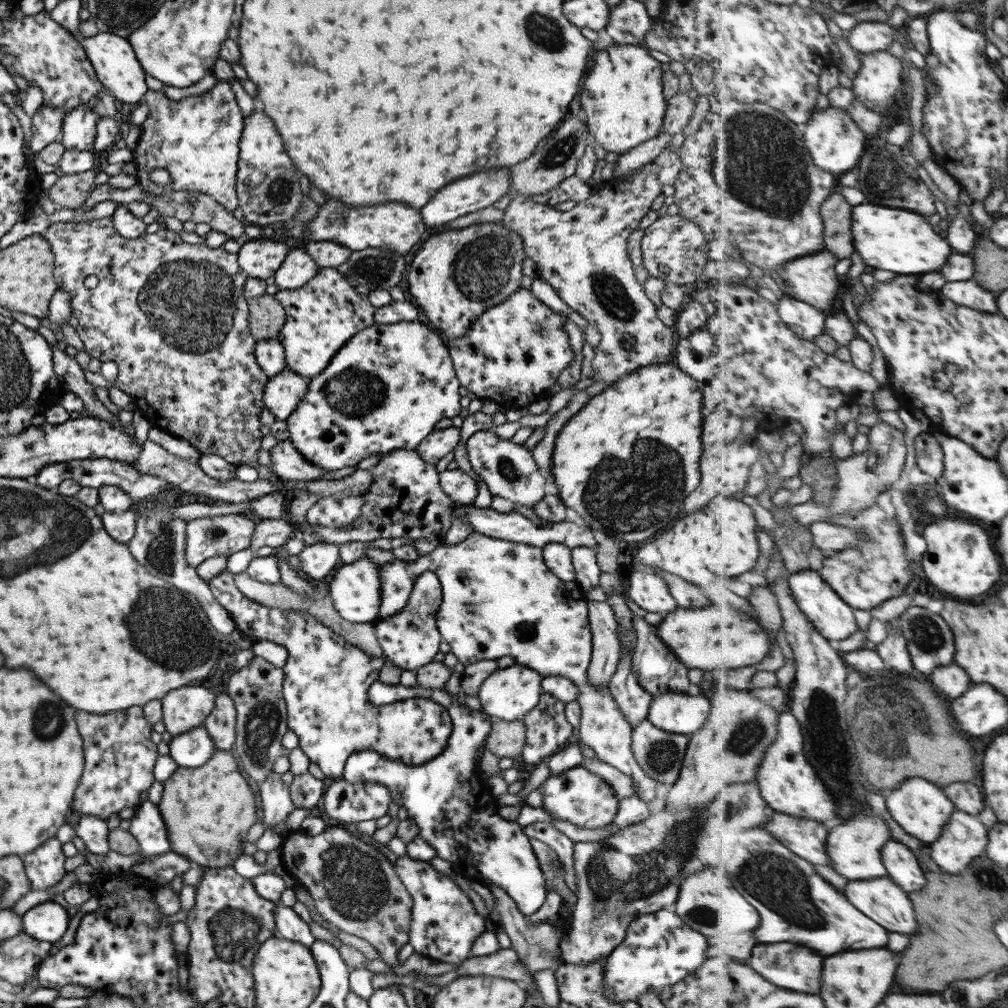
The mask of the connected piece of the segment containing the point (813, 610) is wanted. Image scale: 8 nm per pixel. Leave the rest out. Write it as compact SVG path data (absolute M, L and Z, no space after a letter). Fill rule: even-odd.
M806 569L792 574L789 581L798 604L828 640L846 640L861 630L855 608L834 590L820 571Z

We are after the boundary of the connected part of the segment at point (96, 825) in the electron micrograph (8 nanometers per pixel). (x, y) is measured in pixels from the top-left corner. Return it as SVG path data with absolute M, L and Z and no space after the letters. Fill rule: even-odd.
M89 815L80 816L78 825L74 826L77 836L82 838L86 845L86 852L96 855L102 854L113 859L112 851L108 844L109 830L106 820Z

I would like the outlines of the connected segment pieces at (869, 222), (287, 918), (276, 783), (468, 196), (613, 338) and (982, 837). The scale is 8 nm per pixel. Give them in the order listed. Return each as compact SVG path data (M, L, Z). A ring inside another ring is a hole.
M860 204L854 209L853 231L855 246L860 254L864 254L864 260L880 270L916 275L936 270L942 272L954 254L952 244L934 232L934 226L928 222L928 218L910 210Z
M283 904L275 908L277 935L309 947L317 938L311 933L311 927L292 909Z
M276 770L270 772L268 778L260 785L260 800L262 800L263 823L266 829L272 829L295 810L289 786L280 780Z
M492 168L492 170L486 170L486 172L480 172L480 174L474 174L472 178L462 178L462 180L456 180L448 186L444 186L422 210L422 220L424 224L428 226L442 226L446 222L452 222L460 216L466 216L470 212L476 212L482 210L482 208L488 208L493 205L497 200L500 200L505 194L511 192L511 176L510 168Z
M654 162L649 163L646 167L645 170L650 171L647 173L645 171L643 175L637 177L634 182L630 183L630 187L628 187L629 183L627 183L626 186L624 186L624 190L612 190L612 188L608 188L608 190L606 190L606 188L604 188L604 190L602 189L600 192L596 192L596 194L592 193L586 200L579 202L569 211L558 211L549 204L534 202L530 198L524 198L522 194L518 194L516 196L514 195L513 199L509 202L509 205L505 208L503 216L502 224L522 237L525 257L530 258L532 262L536 262L538 277L548 283L554 289L554 291L556 291L556 294L558 294L564 304L570 306L572 310L578 312L578 314L580 314L580 316L582 316L582 318L588 322L588 325L597 328L598 332L601 334L602 339L600 344L594 347L595 356L592 360L593 371L595 374L597 374L592 376L593 380L595 381L602 380L602 382L614 383L618 378L620 378L620 376L622 376L622 374L626 372L631 372L638 367L660 362L666 356L668 356L670 352L672 352L672 348L674 348L674 330L672 330L672 328L668 328L668 326L665 326L658 319L658 316L656 316L656 306L654 303L652 303L652 301L650 301L650 299L648 299L643 286L641 286L636 280L633 263L631 262L627 251L627 242L629 236L632 234L632 232L638 229L640 220L646 216L646 212L651 210L652 202L654 202L654 199L662 190L661 184L659 184L657 181L657 173L655 171L656 164Z
M958 810L958 814L954 814L954 822L946 826L946 834L931 845L934 848L933 860L942 869L958 874L986 852L990 841L990 832L984 822L968 812Z

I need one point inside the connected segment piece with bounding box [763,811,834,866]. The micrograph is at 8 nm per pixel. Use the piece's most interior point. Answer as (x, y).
(809, 838)

